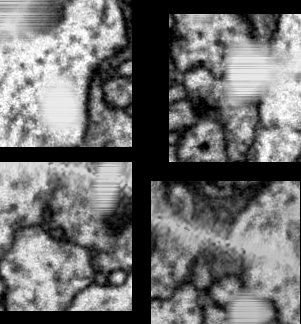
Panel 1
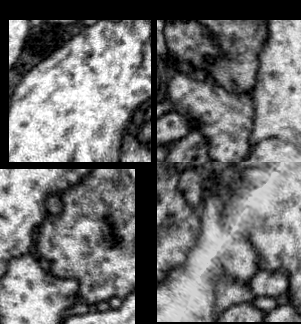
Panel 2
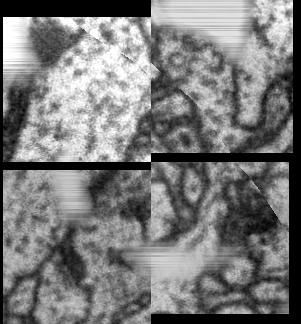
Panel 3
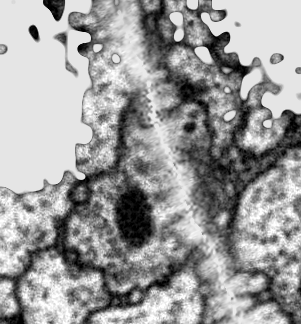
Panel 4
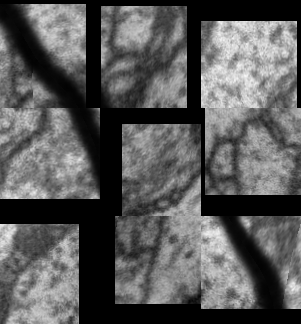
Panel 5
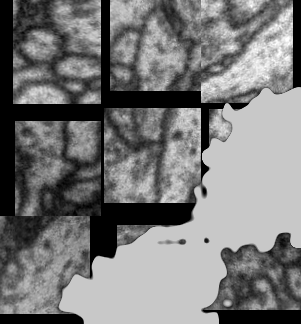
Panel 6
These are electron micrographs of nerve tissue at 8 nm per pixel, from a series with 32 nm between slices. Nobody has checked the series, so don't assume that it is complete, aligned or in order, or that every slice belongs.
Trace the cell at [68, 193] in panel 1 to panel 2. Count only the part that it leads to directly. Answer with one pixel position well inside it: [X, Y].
[102, 245]

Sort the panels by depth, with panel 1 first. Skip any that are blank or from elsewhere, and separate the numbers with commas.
1, 4, 2, 5, 6, 3

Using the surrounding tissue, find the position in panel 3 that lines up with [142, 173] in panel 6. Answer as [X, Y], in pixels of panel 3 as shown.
[220, 63]

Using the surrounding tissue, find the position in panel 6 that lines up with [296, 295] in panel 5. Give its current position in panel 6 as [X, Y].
[132, 170]

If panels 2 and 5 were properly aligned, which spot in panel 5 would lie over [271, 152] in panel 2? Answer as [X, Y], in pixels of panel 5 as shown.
[135, 27]

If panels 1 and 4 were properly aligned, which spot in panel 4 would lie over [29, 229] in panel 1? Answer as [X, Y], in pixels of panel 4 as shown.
[45, 251]

